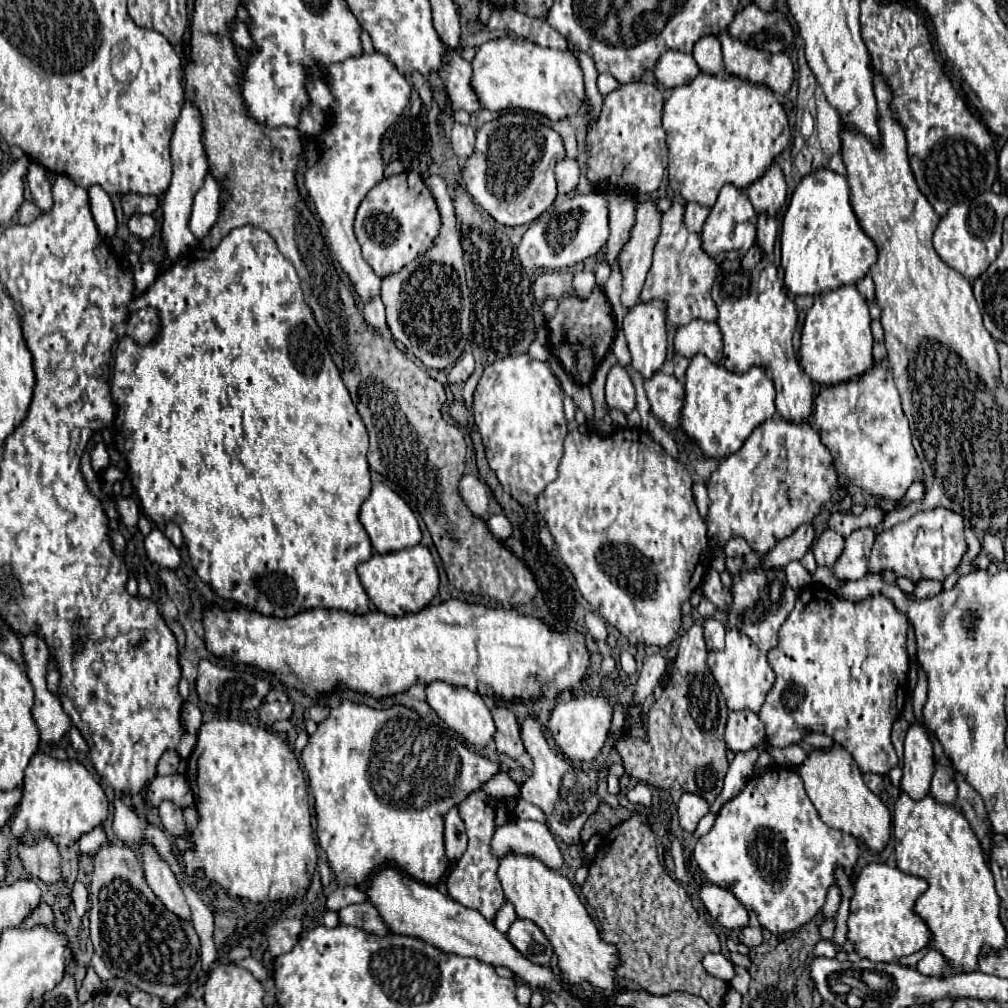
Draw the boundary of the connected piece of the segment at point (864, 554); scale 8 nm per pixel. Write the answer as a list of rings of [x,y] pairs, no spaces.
[[[871,527],[853,531],[851,539],[845,541],[843,555],[839,557],[839,561],[833,567],[835,577],[845,579],[845,581],[857,581],[867,575],[873,535],[875,535],[875,529],[871,529]]]

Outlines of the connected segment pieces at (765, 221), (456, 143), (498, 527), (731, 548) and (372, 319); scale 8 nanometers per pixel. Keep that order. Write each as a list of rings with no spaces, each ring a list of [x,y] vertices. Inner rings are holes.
[[[761,213],[759,223],[757,223],[757,245],[769,255],[769,253],[773,253],[775,239],[777,239],[777,221],[771,219],[769,215]]]
[[[455,123],[451,131],[451,145],[459,159],[467,159],[475,149],[475,129],[471,125]]]
[[[503,513],[489,517],[487,527],[489,527],[489,531],[491,531],[491,533],[493,533],[493,535],[495,535],[499,541],[505,541],[505,539],[511,535],[511,531],[513,531],[511,521],[509,521],[509,519],[507,519]]]
[[[733,537],[725,545],[725,553],[727,553],[727,557],[745,557],[751,553],[751,547],[743,537]]]
[[[373,299],[371,303],[367,303],[365,309],[363,309],[363,313],[365,313],[365,321],[373,329],[379,331],[379,329],[387,327],[387,321],[385,321],[385,305],[383,305],[381,299]]]

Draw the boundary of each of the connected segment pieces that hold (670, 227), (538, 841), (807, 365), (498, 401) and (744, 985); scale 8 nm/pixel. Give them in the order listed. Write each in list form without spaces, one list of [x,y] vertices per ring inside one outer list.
[[[673,199],[671,209],[663,213],[661,235],[655,243],[653,265],[641,291],[641,299],[663,299],[667,303],[667,321],[675,325],[687,325],[689,321],[699,317],[703,321],[715,321],[717,307],[711,299],[715,275],[717,263],[701,249],[701,237],[697,233],[687,231],[683,223],[683,203],[679,203],[679,199]]]
[[[509,819],[505,825],[495,827],[491,837],[491,855],[501,859],[511,851],[511,847],[515,847],[515,851],[531,851],[531,855],[539,855],[539,859],[543,859],[551,869],[559,869],[563,865],[563,853],[547,823]]]
[[[843,285],[815,297],[801,331],[801,367],[815,383],[835,385],[861,377],[873,365],[871,349],[873,335],[869,307],[855,285]]]
[[[527,353],[501,359],[485,367],[473,399],[475,423],[483,435],[489,467],[497,473],[503,489],[521,505],[533,503],[539,493],[557,479],[557,467],[563,457],[563,441],[567,435],[567,419],[563,413],[563,391],[549,365],[531,359]]]
[[[735,967],[735,971],[737,971],[737,975],[735,975],[735,979],[729,981],[729,985],[731,985],[737,993],[745,995],[747,989],[749,989],[749,973],[747,973],[745,969],[741,969],[741,967]]]

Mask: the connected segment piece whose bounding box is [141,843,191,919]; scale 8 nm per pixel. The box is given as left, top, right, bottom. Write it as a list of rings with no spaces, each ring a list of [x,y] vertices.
[[[141,843],[141,851],[143,851],[145,879],[147,879],[149,887],[153,889],[153,893],[157,895],[157,899],[173,915],[177,915],[181,919],[191,919],[191,909],[189,909],[185,895],[183,895],[173,871],[169,869],[169,865],[159,857],[159,853],[151,845]]]

